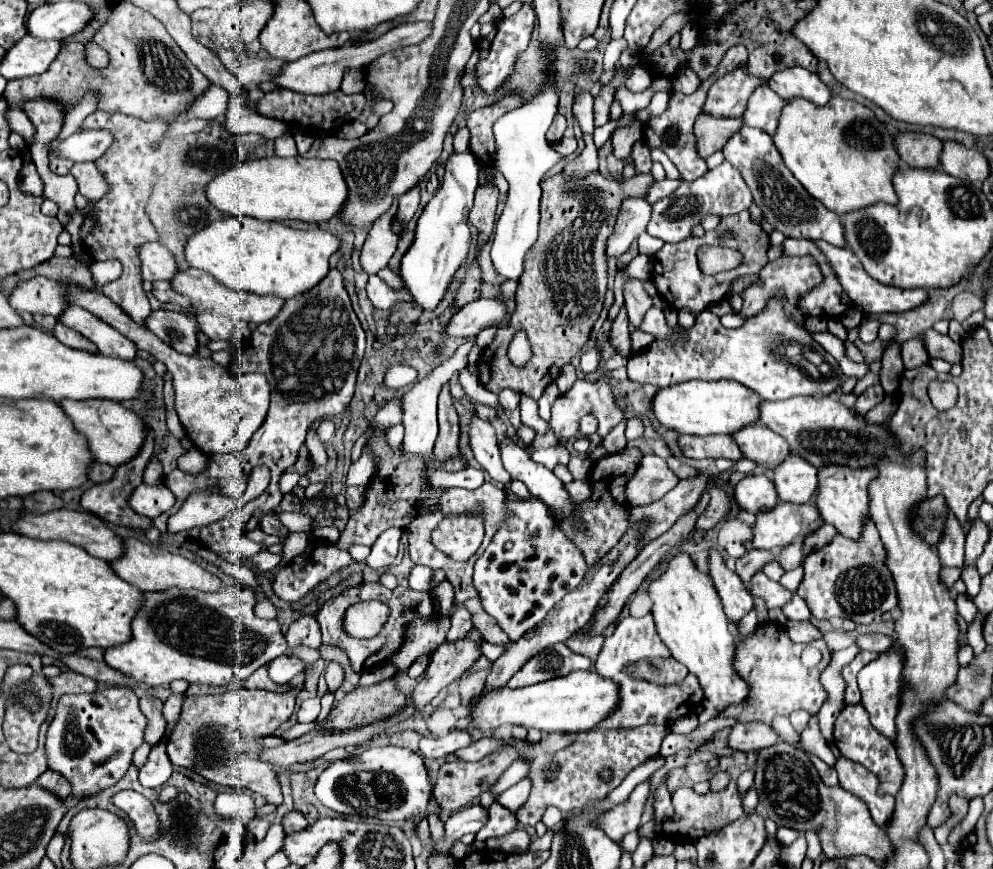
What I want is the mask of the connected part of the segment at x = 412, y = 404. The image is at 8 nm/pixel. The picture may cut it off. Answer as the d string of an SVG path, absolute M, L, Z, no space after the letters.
M467 340L459 346L459 350L455 352L453 358L445 360L441 366L437 366L427 378L419 380L409 392L401 394L401 424L405 426L405 436L403 440L403 450L407 454L417 454L417 456L429 456L437 438L437 398L439 398L439 390L443 388L445 382L449 382L449 378L453 376L453 372L461 370L467 366L467 352L471 350L475 342Z

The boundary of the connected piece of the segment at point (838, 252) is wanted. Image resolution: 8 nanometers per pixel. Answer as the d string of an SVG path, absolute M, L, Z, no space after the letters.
M817 242L817 248L821 248L821 252L827 256L839 284L843 286L843 290L847 292L847 296L851 298L851 302L861 308L861 312L867 312L867 314L881 314L881 312L905 312L905 310L911 310L915 306L919 306L921 302L927 300L927 290L901 290L901 288L893 288L893 286L885 286L877 280L873 280L865 270L863 266L859 264L859 260L855 260L853 252L849 248L835 248L833 244L823 244L823 242Z

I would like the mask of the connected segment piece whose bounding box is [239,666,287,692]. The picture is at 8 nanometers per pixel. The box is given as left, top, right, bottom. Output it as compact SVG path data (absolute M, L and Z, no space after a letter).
M261 666L259 670L253 672L251 678L247 678L247 680L243 680L243 682L239 682L239 684L253 684L253 686L261 686L261 688L275 690L275 692L285 692L285 690L287 690L285 684L279 686L279 684L275 684L275 682L269 680L269 676L267 676L267 666Z

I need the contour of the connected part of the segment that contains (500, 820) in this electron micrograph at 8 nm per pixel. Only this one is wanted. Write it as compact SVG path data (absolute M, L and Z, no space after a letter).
M495 802L495 804L491 804L489 822L475 834L475 838L479 842L485 842L487 838L499 838L499 836L511 834L517 828L517 824L519 824L519 820L515 820L515 812L507 810L499 802Z

